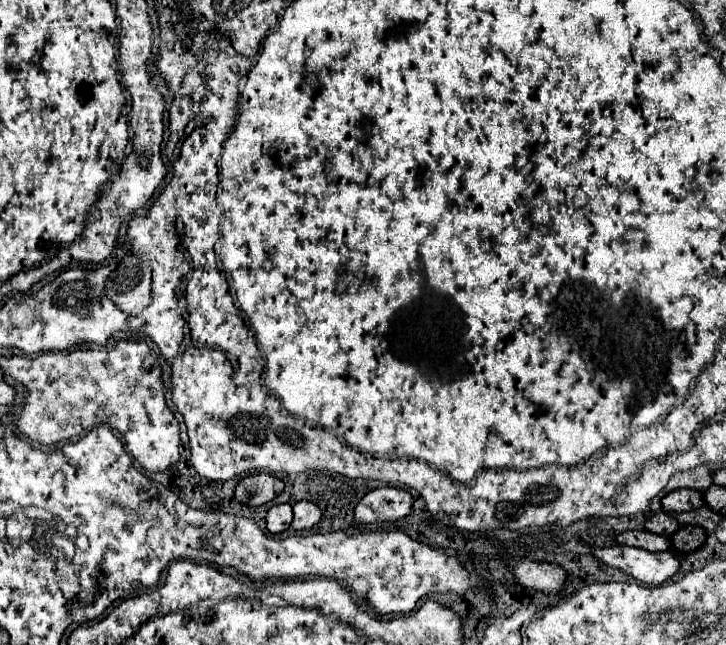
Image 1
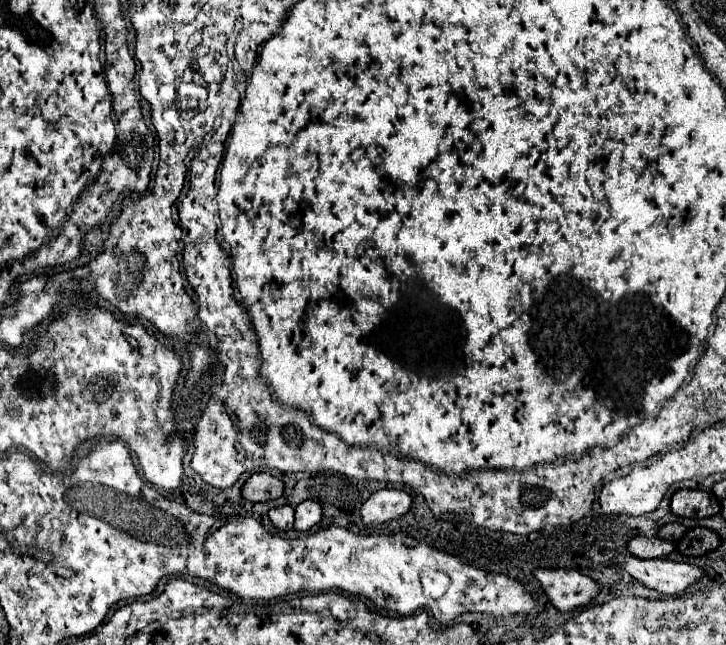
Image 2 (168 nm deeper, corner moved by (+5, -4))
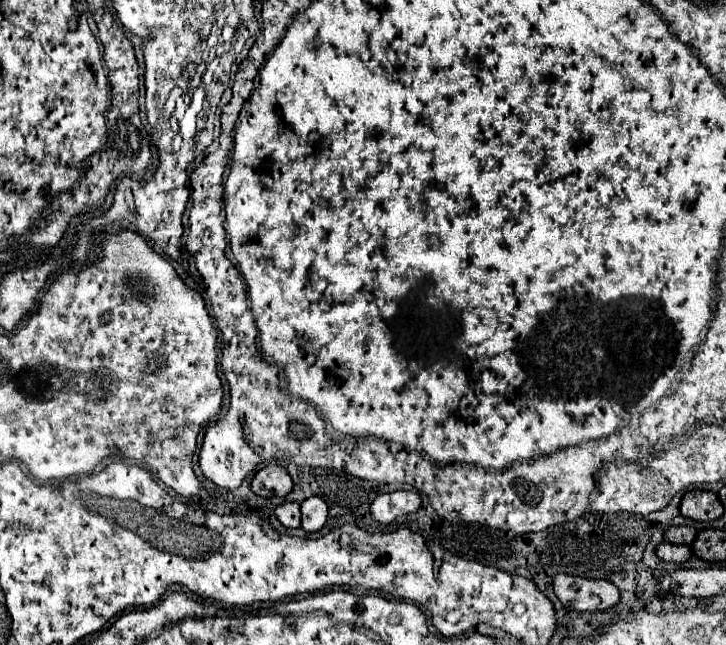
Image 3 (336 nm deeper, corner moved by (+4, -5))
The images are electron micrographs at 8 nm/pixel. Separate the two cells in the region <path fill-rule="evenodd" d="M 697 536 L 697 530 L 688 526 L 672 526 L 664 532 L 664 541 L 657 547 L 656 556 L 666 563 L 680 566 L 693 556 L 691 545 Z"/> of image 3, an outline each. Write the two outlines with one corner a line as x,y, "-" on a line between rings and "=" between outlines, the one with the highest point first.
672,526
664,532
664,541
674,545
691,546
697,536
697,530
688,526
=
662,542
655,551
656,556
666,563
673,563
680,566
685,561
688,561
693,556
691,546
674,545
667,542

